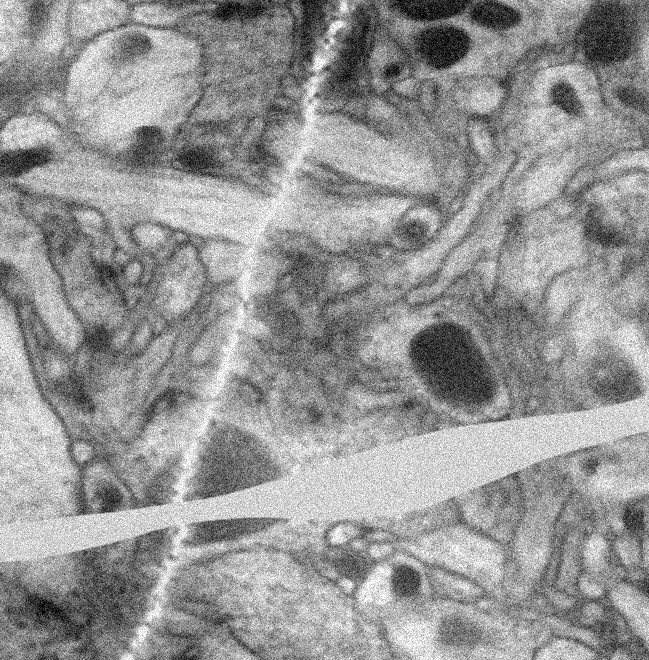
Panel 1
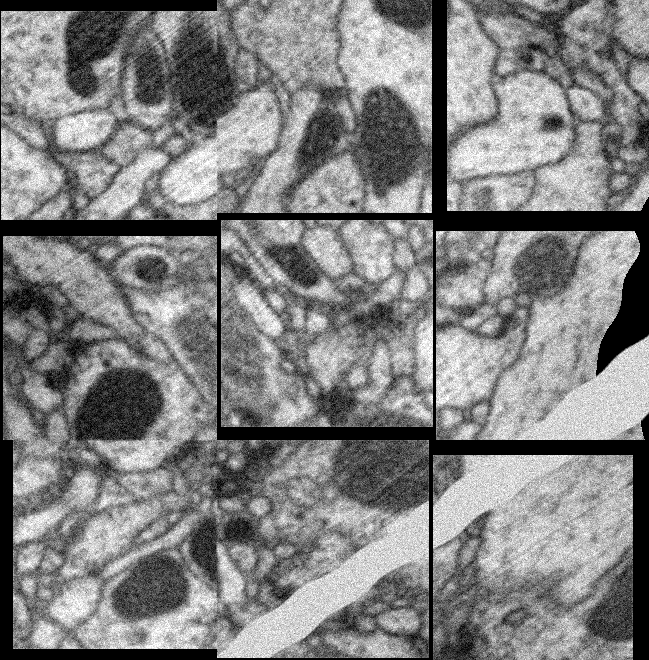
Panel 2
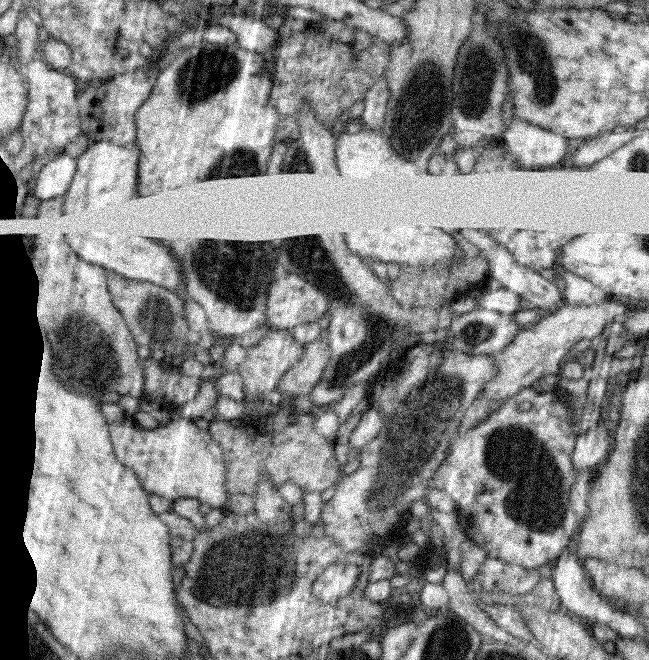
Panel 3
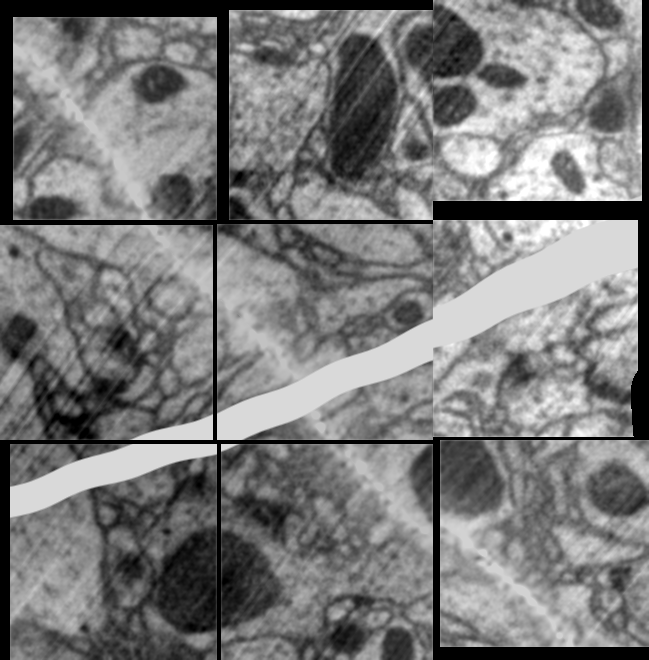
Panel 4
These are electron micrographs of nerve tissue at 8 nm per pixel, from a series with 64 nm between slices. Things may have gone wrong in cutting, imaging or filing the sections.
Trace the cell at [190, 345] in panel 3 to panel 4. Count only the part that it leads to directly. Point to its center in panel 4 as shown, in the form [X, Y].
[77, 280]

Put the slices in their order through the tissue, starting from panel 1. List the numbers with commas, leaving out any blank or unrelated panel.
1, 4, 2, 3

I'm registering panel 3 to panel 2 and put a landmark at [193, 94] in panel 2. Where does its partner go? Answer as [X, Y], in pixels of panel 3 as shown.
[430, 109]

